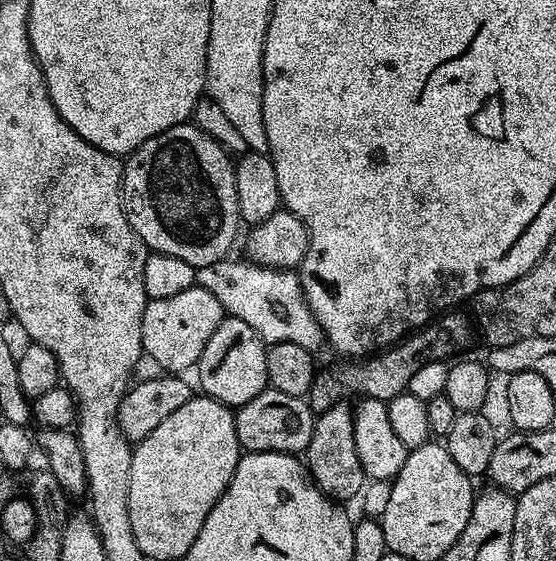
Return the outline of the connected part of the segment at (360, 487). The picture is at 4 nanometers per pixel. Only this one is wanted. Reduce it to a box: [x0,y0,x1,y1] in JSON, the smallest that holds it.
[307,404,367,503]

